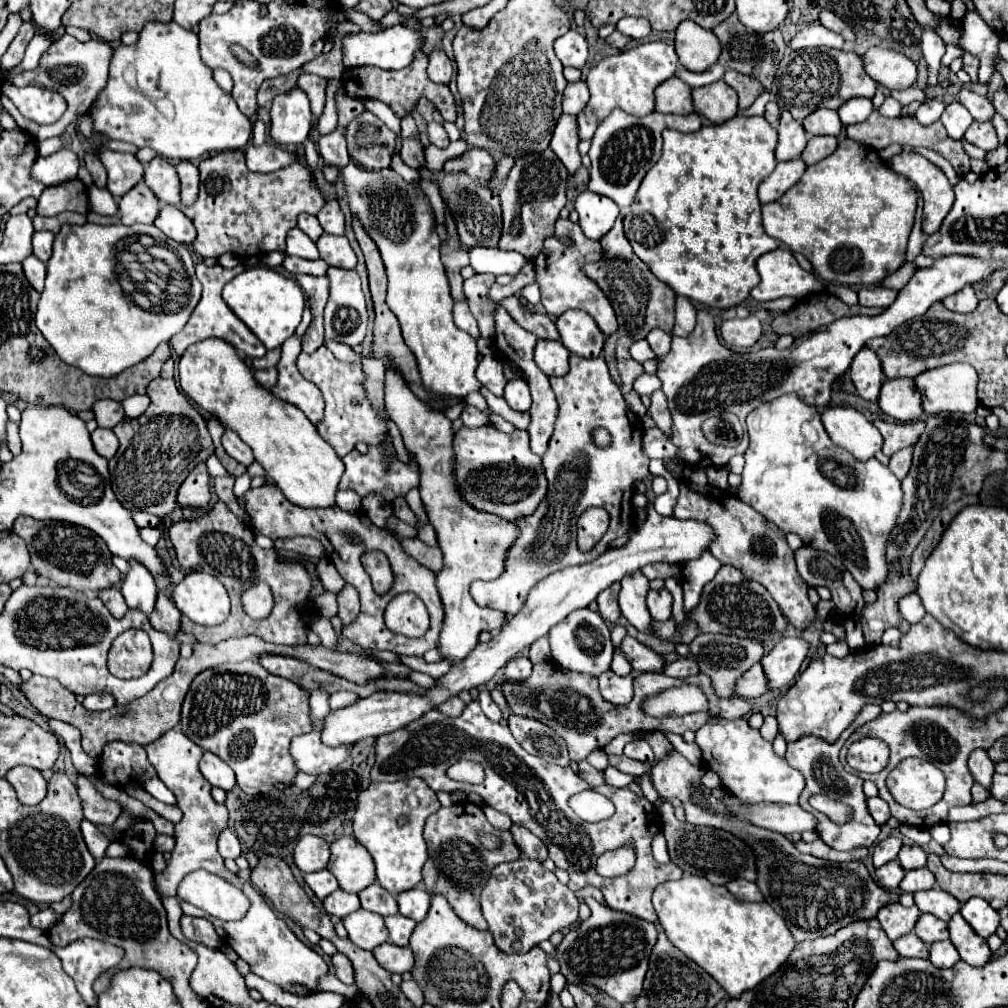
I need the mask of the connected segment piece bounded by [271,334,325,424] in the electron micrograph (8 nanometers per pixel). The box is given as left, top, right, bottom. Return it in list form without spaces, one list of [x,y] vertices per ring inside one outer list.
[[[293,334],[289,340],[285,340],[285,344],[281,348],[281,360],[277,364],[279,378],[277,378],[277,384],[271,388],[271,392],[277,398],[303,410],[303,414],[313,424],[317,424],[323,416],[325,404],[323,404],[323,396],[321,396],[319,388],[315,388],[315,384],[305,382],[297,370],[295,360],[297,360],[299,352],[301,352],[301,340],[297,340],[297,336]]]

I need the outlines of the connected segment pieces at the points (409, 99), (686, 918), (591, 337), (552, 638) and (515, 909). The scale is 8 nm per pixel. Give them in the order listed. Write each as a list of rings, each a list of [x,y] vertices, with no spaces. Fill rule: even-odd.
[[[417,52],[415,60],[407,66],[407,68],[401,68],[401,70],[381,70],[381,68],[365,66],[361,68],[353,68],[353,70],[347,70],[345,76],[343,76],[343,84],[345,84],[345,90],[349,96],[353,98],[373,98],[373,100],[381,100],[385,102],[399,118],[403,118],[407,112],[413,110],[415,102],[421,98],[421,96],[427,96],[435,106],[437,110],[441,112],[441,116],[447,120],[447,122],[455,122],[457,118],[457,108],[455,108],[455,100],[453,100],[453,94],[447,86],[443,84],[435,84],[429,80],[427,76],[427,62],[429,58],[423,54],[423,52]]]
[[[701,876],[659,884],[653,906],[671,944],[711,974],[731,998],[775,974],[795,948],[785,920],[767,902],[741,902],[725,886],[709,884]]]
[[[567,310],[555,324],[561,334],[561,342],[569,352],[583,358],[597,358],[601,354],[605,334],[599,330],[595,320],[587,316],[587,312]]]
[[[589,608],[571,612],[565,620],[553,626],[549,632],[549,644],[551,644],[553,660],[567,670],[589,674],[589,676],[601,676],[611,666],[613,644],[609,638],[609,628],[605,620],[599,616],[599,612],[591,612]]]
[[[521,856],[519,860],[505,862],[493,868],[489,880],[485,882],[481,890],[481,908],[483,908],[483,916],[489,924],[489,932],[493,934],[497,948],[505,954],[525,954],[539,942],[549,940],[553,932],[569,928],[579,918],[579,900],[575,892],[571,892],[565,884],[561,884],[553,872],[545,870],[541,862],[531,860],[527,856]]]

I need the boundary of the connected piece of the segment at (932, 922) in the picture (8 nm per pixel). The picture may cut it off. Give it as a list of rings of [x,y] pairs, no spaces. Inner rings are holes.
[[[921,914],[917,924],[915,924],[915,934],[925,942],[925,944],[933,944],[939,940],[949,938],[949,930],[947,930],[947,922],[935,918],[933,914]]]

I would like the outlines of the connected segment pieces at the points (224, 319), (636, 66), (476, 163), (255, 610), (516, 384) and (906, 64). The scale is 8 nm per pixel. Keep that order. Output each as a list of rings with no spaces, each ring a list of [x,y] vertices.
[[[203,262],[197,264],[197,278],[199,278],[199,282],[203,284],[203,296],[201,296],[201,300],[199,300],[195,312],[191,314],[189,322],[187,322],[187,324],[183,326],[183,330],[177,332],[177,336],[173,336],[173,340],[171,340],[171,346],[175,348],[175,352],[177,352],[179,356],[181,356],[191,344],[201,342],[201,340],[211,338],[211,336],[221,338],[221,340],[233,344],[233,346],[237,348],[237,352],[243,354],[243,356],[249,356],[249,358],[261,358],[261,356],[265,356],[267,348],[265,348],[265,346],[257,340],[257,336],[253,336],[253,332],[227,308],[227,304],[225,304],[223,298],[221,298],[223,286],[225,286],[229,280],[233,280],[237,274],[241,274],[243,270],[245,270],[243,264],[239,264],[239,266],[231,268],[231,270],[223,268],[221,264],[215,264],[215,266],[205,266]]]
[[[645,42],[627,52],[619,52],[615,56],[603,58],[597,66],[591,68],[591,72],[587,74],[587,80],[585,80],[589,86],[589,92],[591,92],[591,100],[589,100],[585,112],[581,112],[581,116],[577,116],[579,138],[591,140],[597,126],[601,124],[601,120],[613,108],[621,108],[623,112],[627,112],[631,116],[647,116],[647,114],[655,112],[653,92],[661,82],[673,78],[677,68],[679,68],[679,58],[675,54],[675,48],[665,42]]]
[[[473,148],[461,158],[445,162],[445,172],[457,172],[457,170],[465,170],[469,176],[487,182],[489,172],[493,172],[493,158],[483,148]]]
[[[255,582],[241,594],[241,604],[253,620],[265,620],[275,606],[273,592],[265,582]]]
[[[511,380],[511,382],[507,382],[503,398],[507,400],[507,404],[509,404],[513,410],[519,410],[519,412],[527,412],[529,406],[531,406],[529,386],[527,386],[527,382],[523,382],[523,380]]]
[[[873,46],[863,54],[863,66],[875,82],[889,90],[905,90],[917,78],[917,68],[907,56],[881,46]]]

